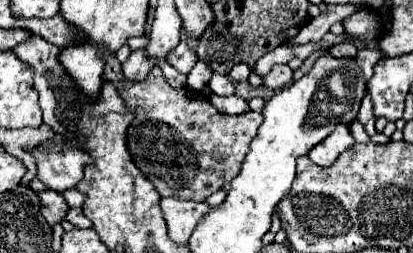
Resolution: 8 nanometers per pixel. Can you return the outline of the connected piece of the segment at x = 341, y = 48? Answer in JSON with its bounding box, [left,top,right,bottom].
[329,43,355,57]

